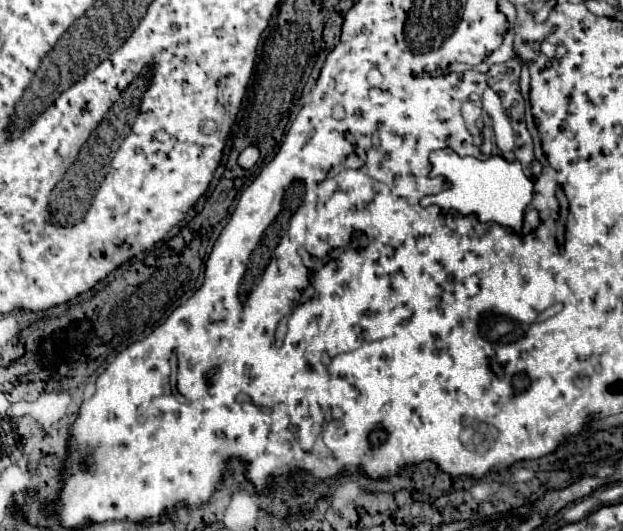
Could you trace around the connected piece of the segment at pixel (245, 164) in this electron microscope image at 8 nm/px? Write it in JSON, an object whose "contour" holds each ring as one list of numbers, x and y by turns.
{"contour":[[249,146,249,148,245,148,245,150,241,152,241,156,239,156,239,166,241,166,241,168,251,168,251,166,255,166,257,158,259,158,259,148]]}

